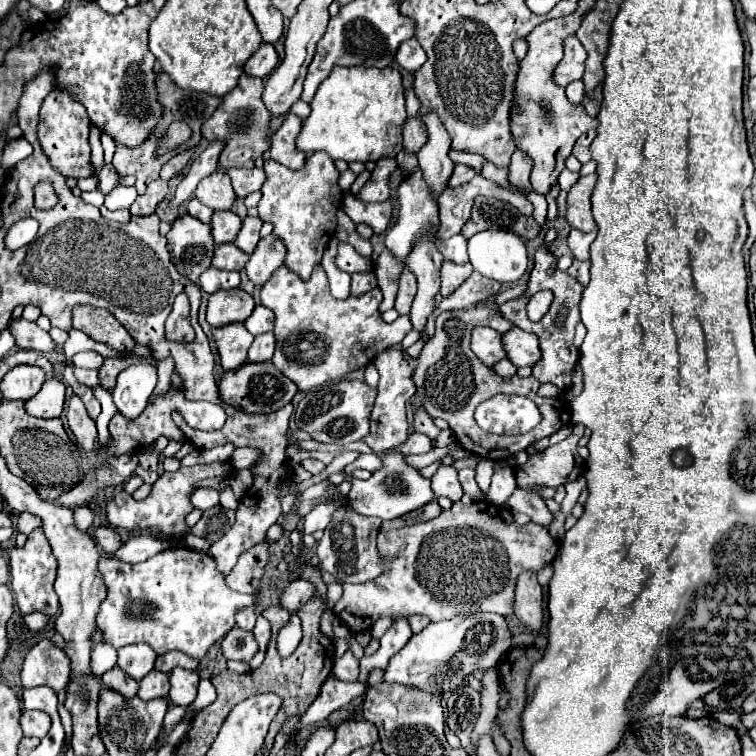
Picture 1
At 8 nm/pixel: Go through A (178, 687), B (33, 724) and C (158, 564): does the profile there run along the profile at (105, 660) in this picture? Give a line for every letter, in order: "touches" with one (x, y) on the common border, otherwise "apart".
A: apart
B: apart
C: touches (110, 644)

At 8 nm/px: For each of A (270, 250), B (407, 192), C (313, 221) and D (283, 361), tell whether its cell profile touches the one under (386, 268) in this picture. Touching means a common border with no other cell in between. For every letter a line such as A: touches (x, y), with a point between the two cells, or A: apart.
A: apart
B: touches (394, 254)
C: apart
D: touches (381, 301)

